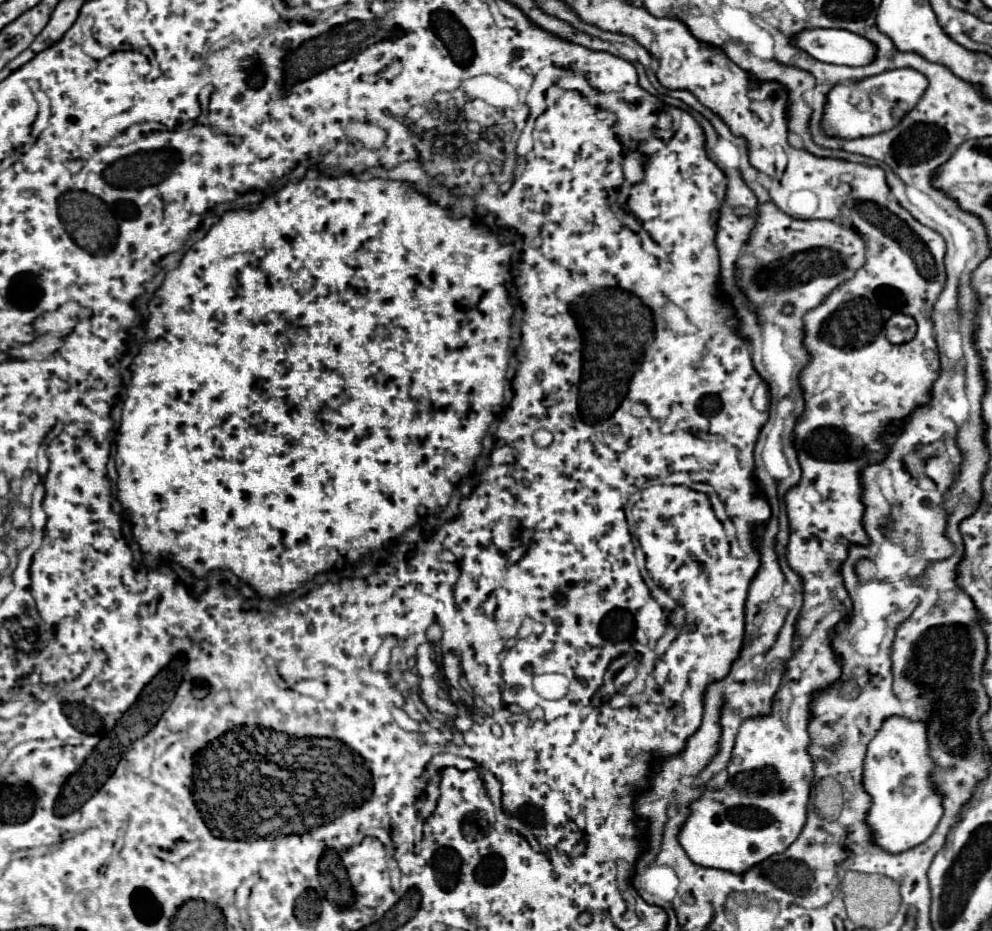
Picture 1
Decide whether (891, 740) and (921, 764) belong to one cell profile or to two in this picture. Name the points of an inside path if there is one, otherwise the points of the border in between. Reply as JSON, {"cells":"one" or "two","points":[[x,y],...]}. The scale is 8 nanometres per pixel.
{"cells":"one","points":[[906,752]]}

